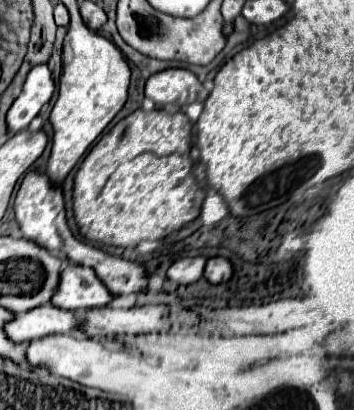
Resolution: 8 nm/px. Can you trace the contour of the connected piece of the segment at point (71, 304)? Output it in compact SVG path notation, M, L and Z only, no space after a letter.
M72 265L62 271L58 291L54 293L52 303L64 309L82 311L94 307L110 305L114 295L106 289L106 285L90 271L88 267Z

